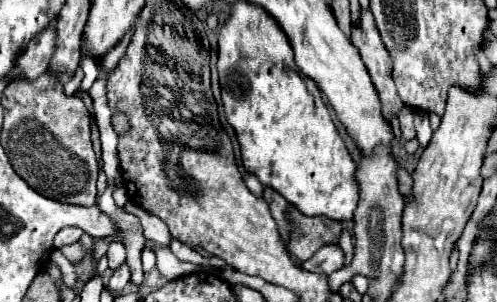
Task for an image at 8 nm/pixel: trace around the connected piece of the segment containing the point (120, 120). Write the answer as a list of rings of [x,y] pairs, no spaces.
[[[118,111],[118,115],[112,115],[112,127],[118,135],[126,135],[126,131],[130,131],[130,121],[126,121],[126,115]]]

